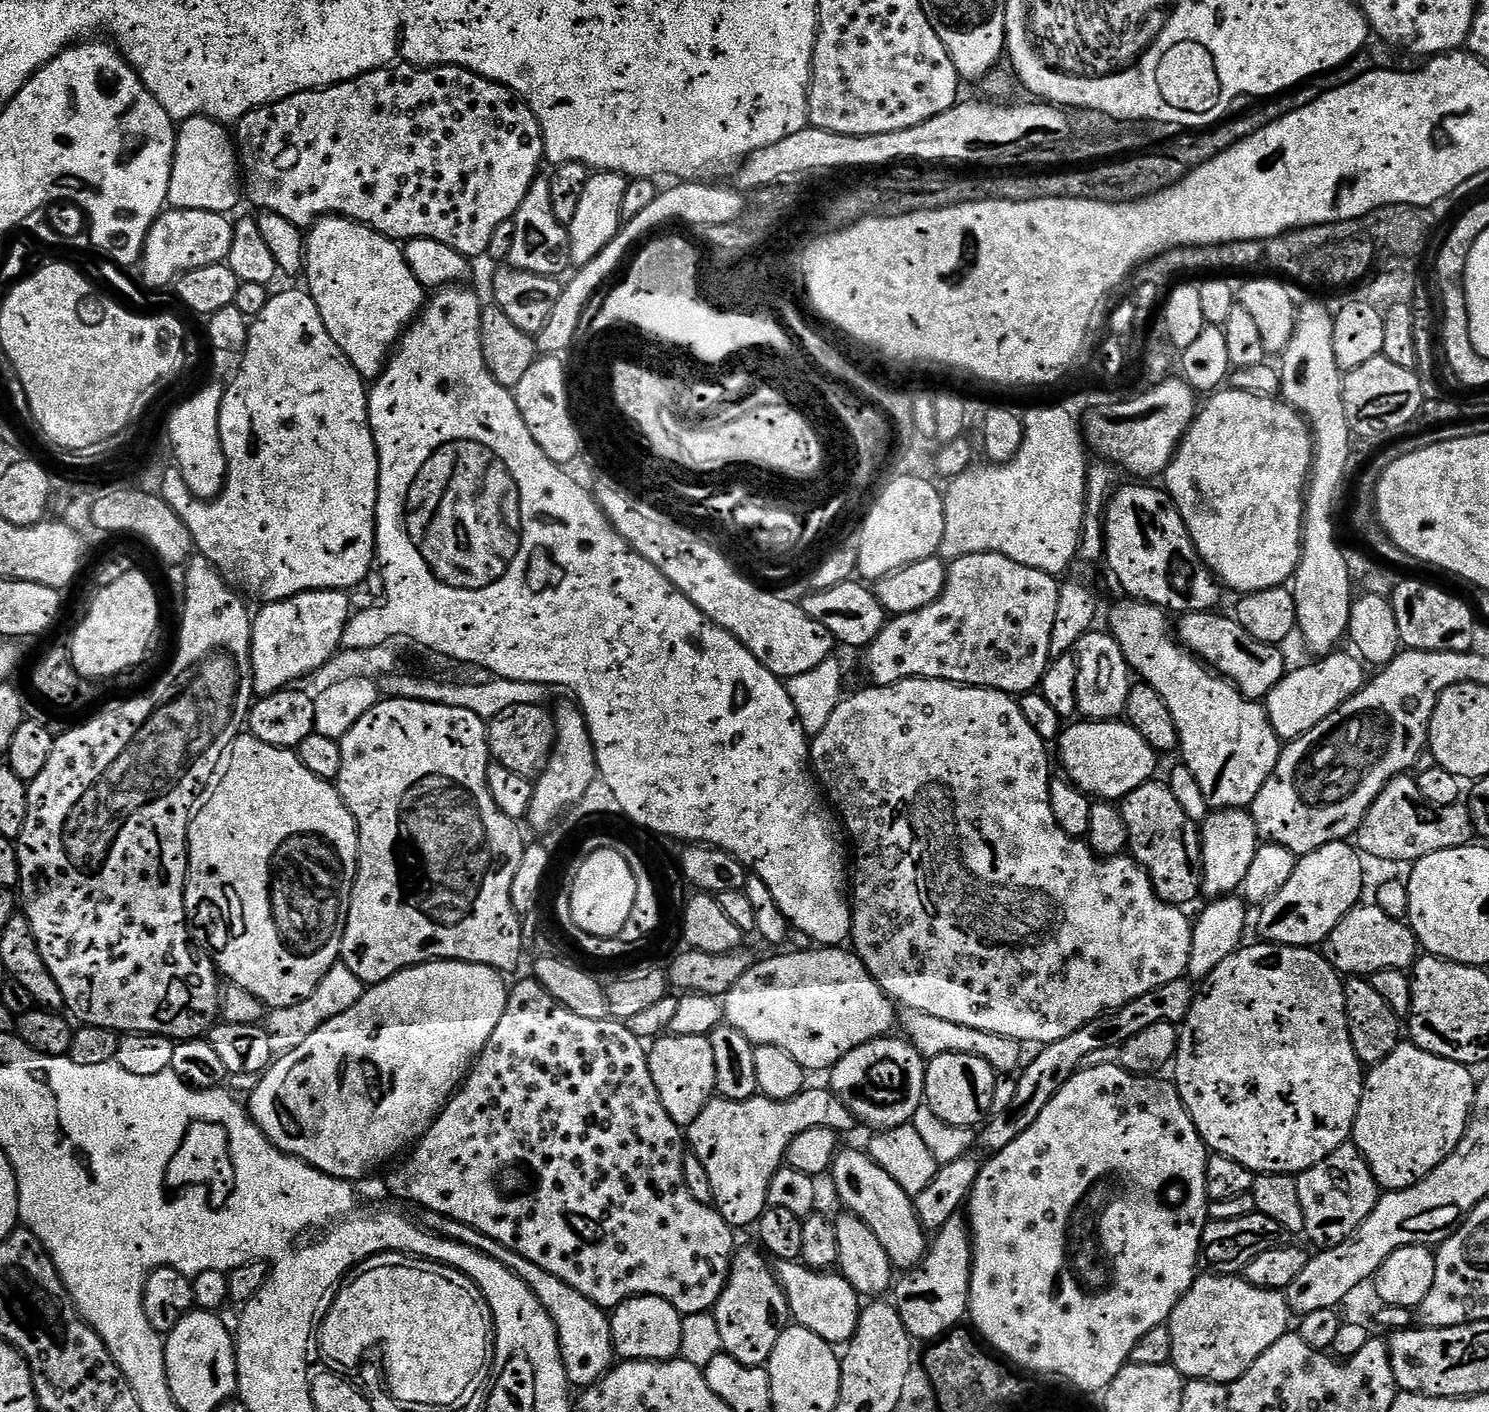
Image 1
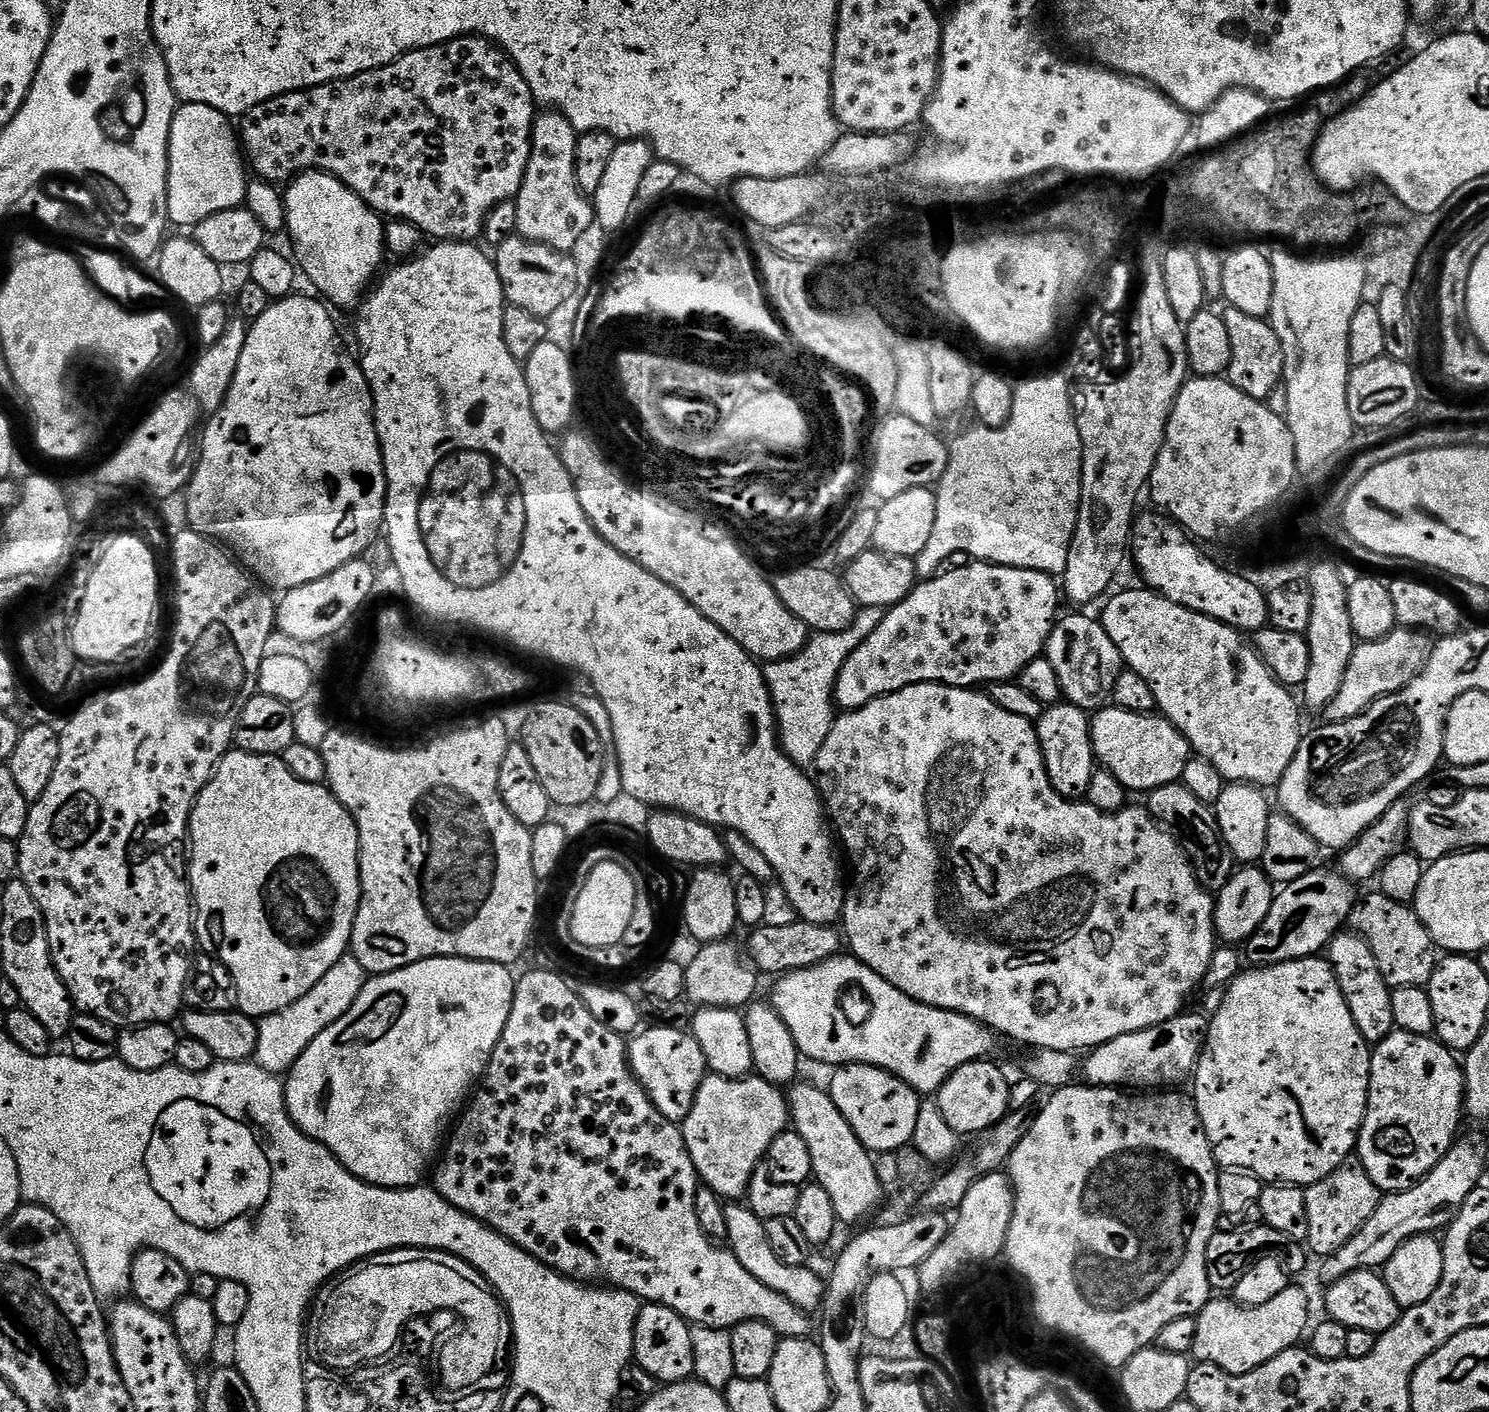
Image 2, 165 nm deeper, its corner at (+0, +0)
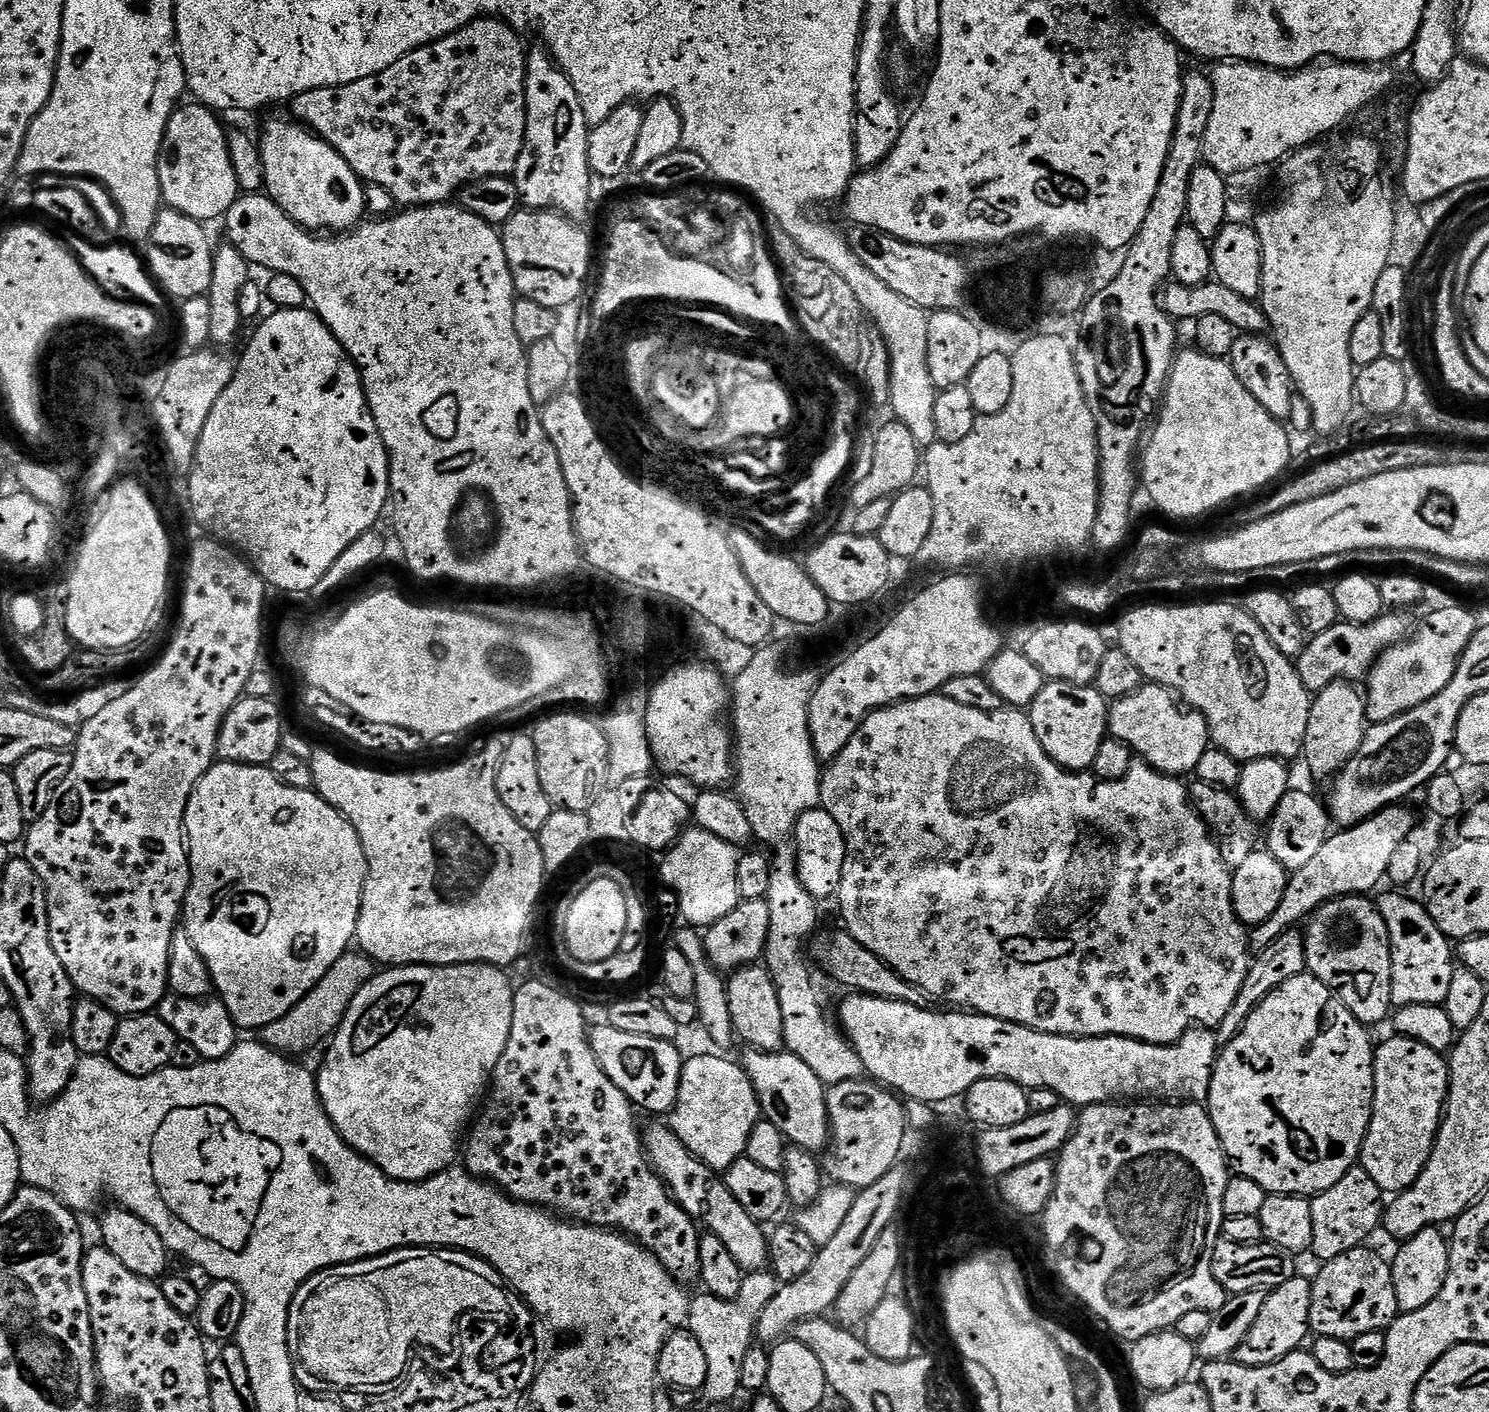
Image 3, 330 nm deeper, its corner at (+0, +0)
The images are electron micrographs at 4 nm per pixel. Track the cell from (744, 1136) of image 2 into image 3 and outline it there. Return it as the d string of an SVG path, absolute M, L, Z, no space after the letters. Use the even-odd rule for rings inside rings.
M716 1054L720 1056L688 1056L684 1062L684 1069L682 1070L682 1078L680 1079L680 1093L676 1099L676 1107L672 1109L670 1113L670 1127L672 1133L676 1135L681 1142L685 1144L690 1150L690 1154L694 1154L705 1164L707 1168L712 1169L717 1174L723 1174L727 1172L730 1166L734 1166L734 1162L738 1162L747 1153L748 1143L750 1142L750 1136L754 1130L756 1124L759 1124L762 1119L762 1113L760 1111L760 1099L758 1094L754 1090L754 1086L750 1082L748 1073L744 1071L743 1067L739 1063L736 1064L732 1060L727 1060L727 1055Z

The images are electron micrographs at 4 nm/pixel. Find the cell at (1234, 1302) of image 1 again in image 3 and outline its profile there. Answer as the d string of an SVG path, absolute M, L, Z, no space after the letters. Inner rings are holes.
M1298 1274L1290 1278L1290 1282L1271 1289L1264 1297L1262 1311L1258 1313L1258 1319L1254 1321L1250 1334L1246 1334L1243 1342L1236 1347L1234 1353L1236 1363L1257 1368L1278 1362L1292 1352L1301 1351L1303 1344L1300 1343L1304 1339L1307 1341L1310 1336L1308 1323L1311 1297L1312 1285L1309 1277L1304 1277L1304 1274Z

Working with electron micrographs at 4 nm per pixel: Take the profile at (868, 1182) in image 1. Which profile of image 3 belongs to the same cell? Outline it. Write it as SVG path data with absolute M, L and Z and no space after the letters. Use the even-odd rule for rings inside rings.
M755 1050L745 1051L744 1060L742 1059L742 1067L748 1073L750 1082L754 1086L754 1090L760 1099L760 1111L763 1119L768 1120L774 1126L778 1126L778 1130L782 1130L782 1134L795 1147L805 1148L808 1152L817 1154L823 1153L824 1148L827 1149L830 1144L830 1121L828 1118L828 1098L826 1095L826 1085L819 1080L818 1075L802 1062L801 1058L792 1055L787 1050L778 1052L758 1052Z

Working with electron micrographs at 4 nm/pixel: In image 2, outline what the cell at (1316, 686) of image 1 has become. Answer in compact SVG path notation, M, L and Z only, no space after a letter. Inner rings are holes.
M1399 626L1382 638L1357 643L1346 678L1342 678L1342 690L1338 690L1334 699L1323 708L1323 719L1330 724L1341 724L1350 718L1358 718L1358 714L1383 696L1400 692L1422 670L1429 651L1430 640L1425 633Z

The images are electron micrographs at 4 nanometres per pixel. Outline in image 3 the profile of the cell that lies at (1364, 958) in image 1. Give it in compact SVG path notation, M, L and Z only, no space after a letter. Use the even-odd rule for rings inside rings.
M1403 891L1384 892L1375 897L1376 908L1382 914L1392 948L1392 1003L1396 1008L1411 1004L1443 1005L1450 991L1454 967L1454 948L1449 937L1434 922L1434 918L1419 899L1403 896Z

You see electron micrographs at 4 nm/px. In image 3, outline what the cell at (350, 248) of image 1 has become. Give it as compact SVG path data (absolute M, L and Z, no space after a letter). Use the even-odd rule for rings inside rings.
M295 119L268 120L264 124L264 137L259 137L260 153L264 163L264 188L267 196L294 222L309 230L331 230L336 234L344 234L356 227L365 219L366 209L364 207L365 185L362 183L359 174L353 170L334 150L315 132L304 127Z

